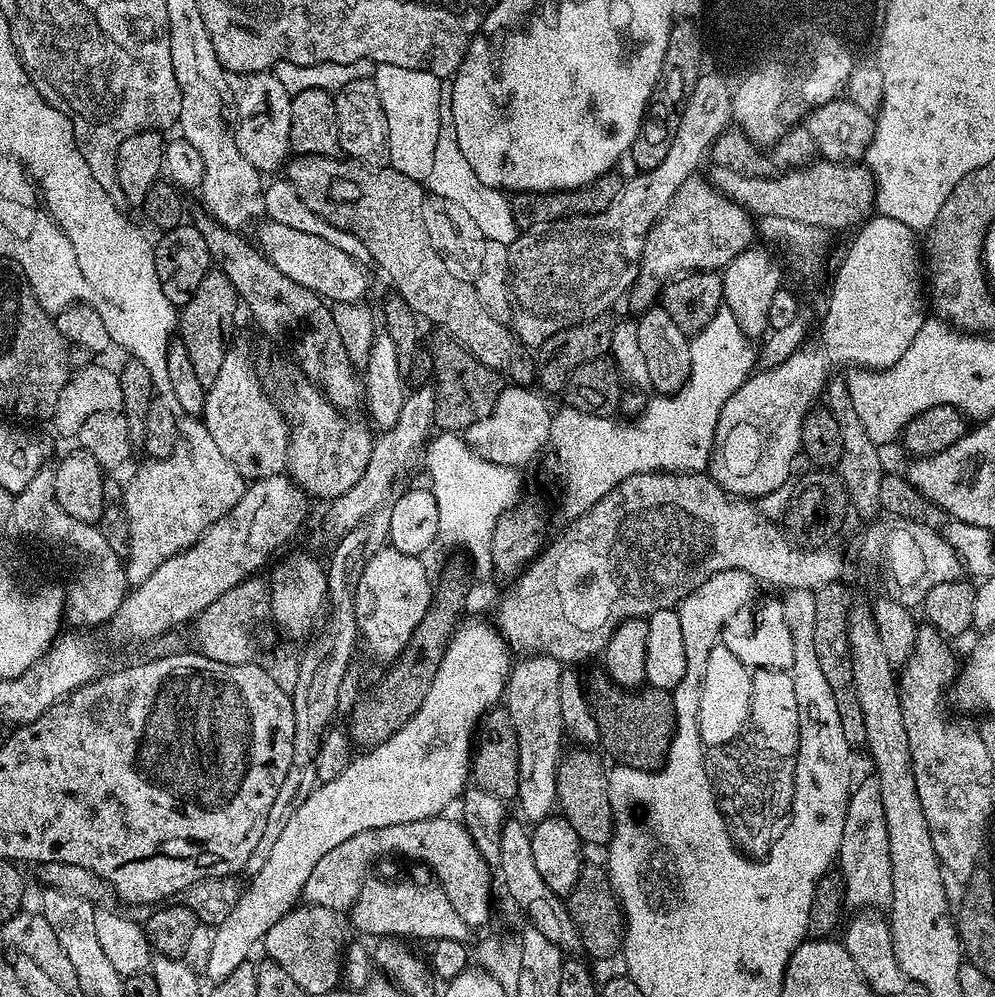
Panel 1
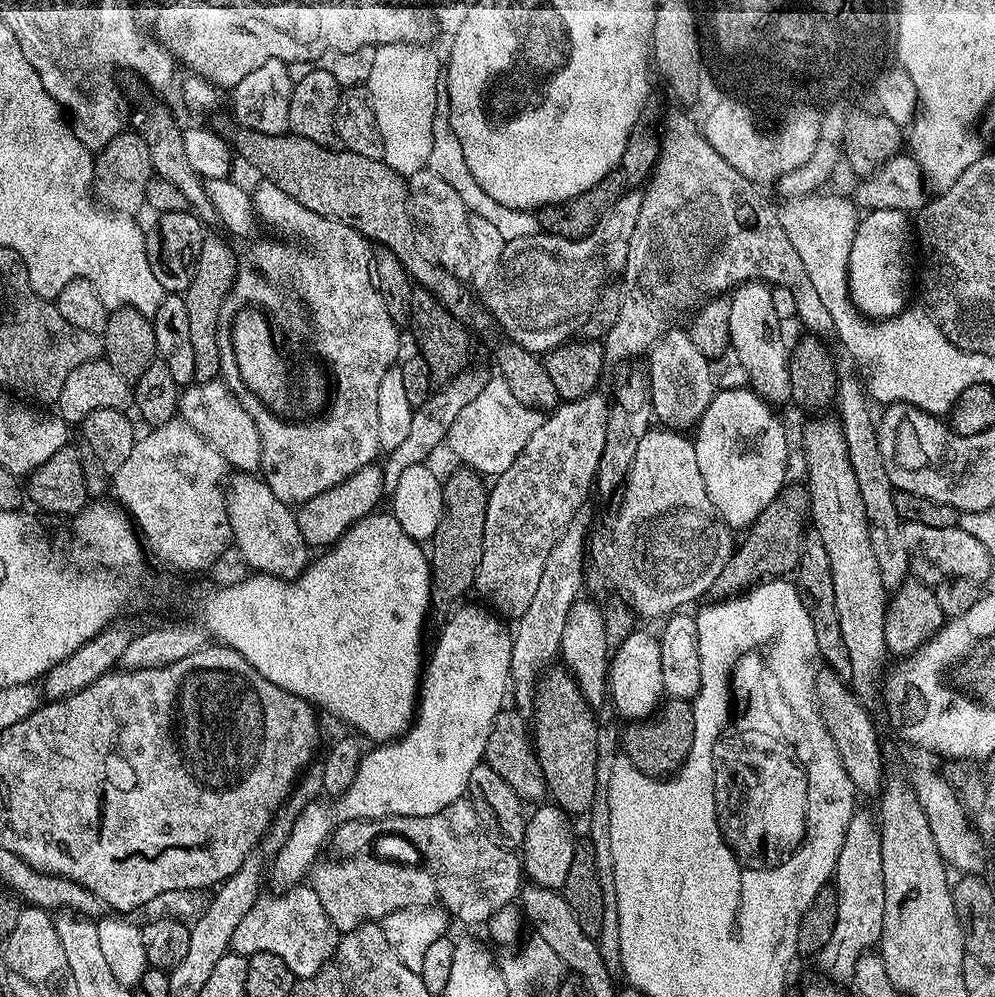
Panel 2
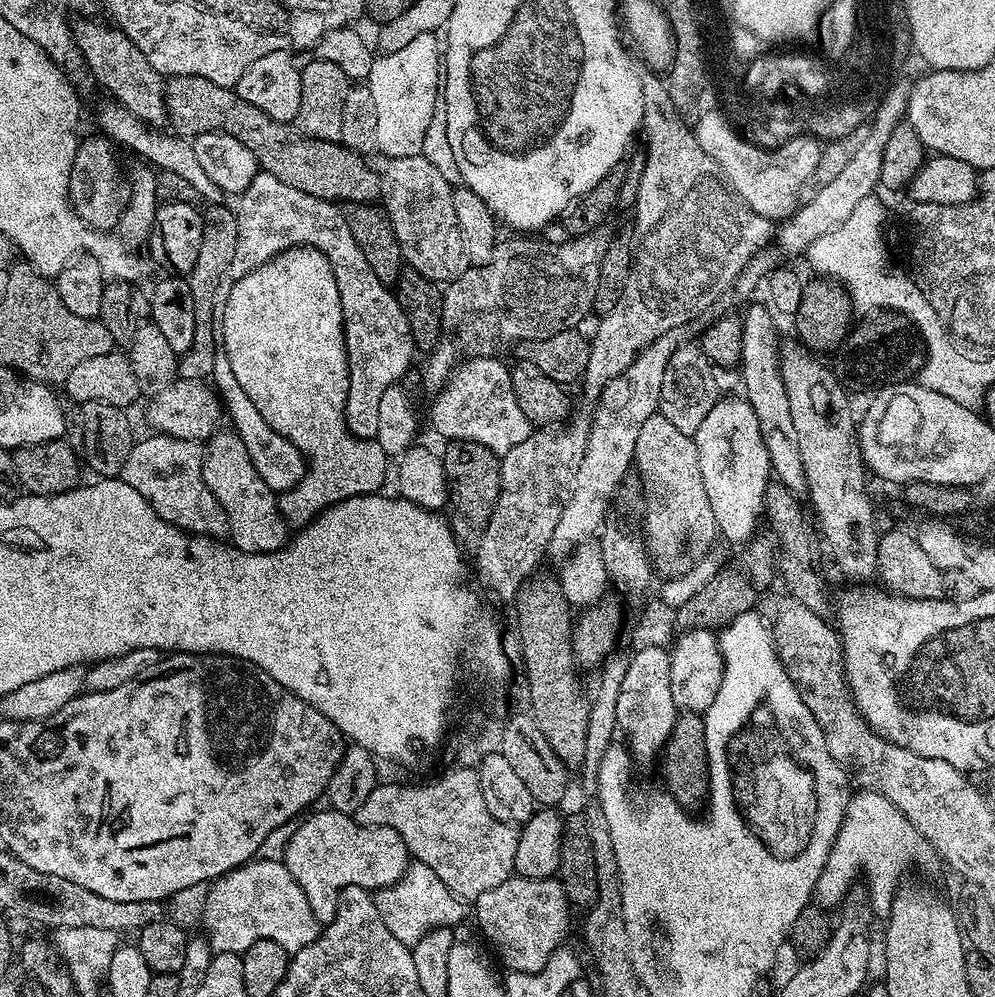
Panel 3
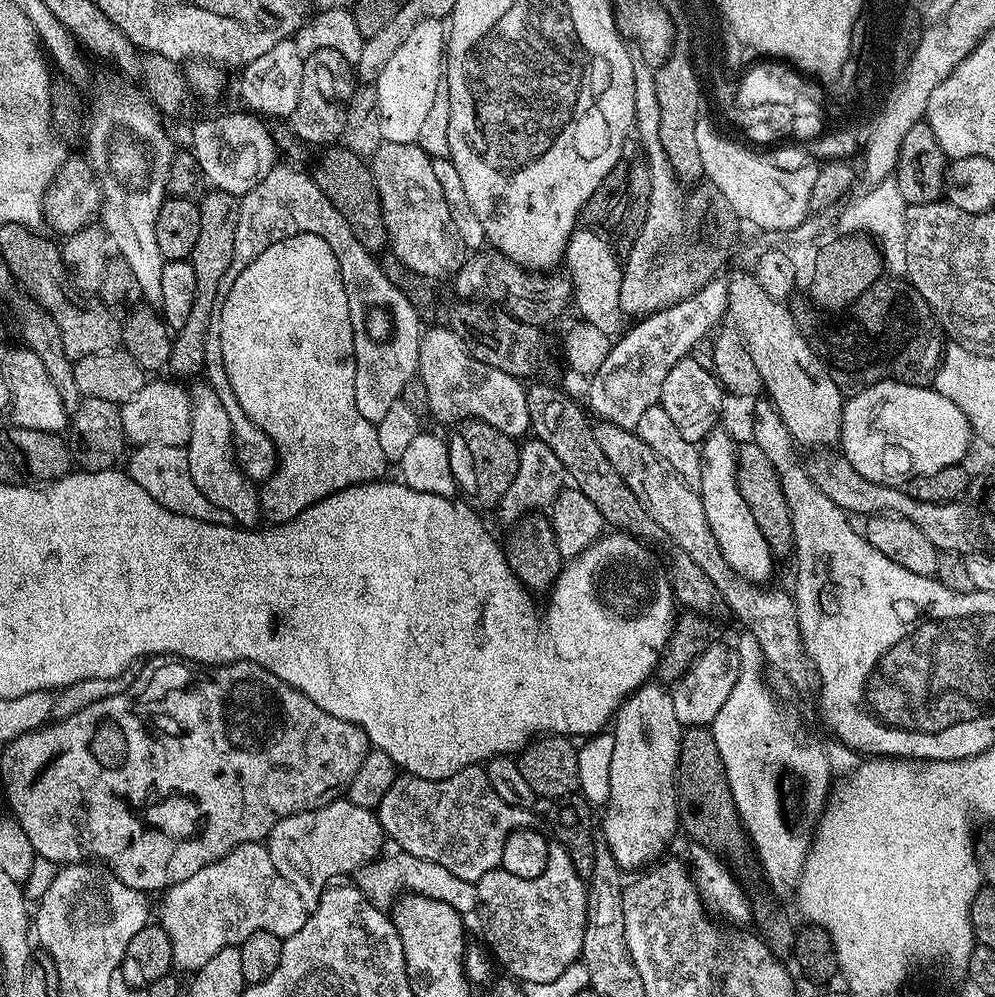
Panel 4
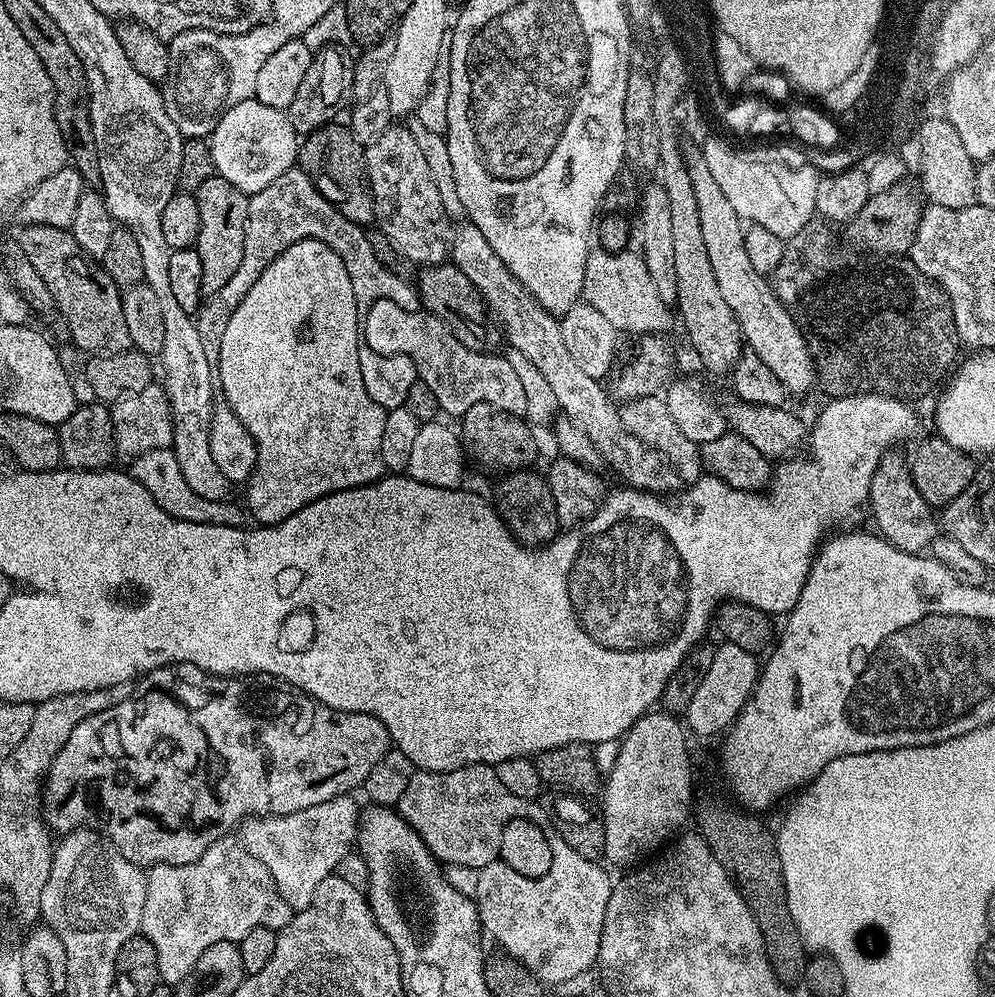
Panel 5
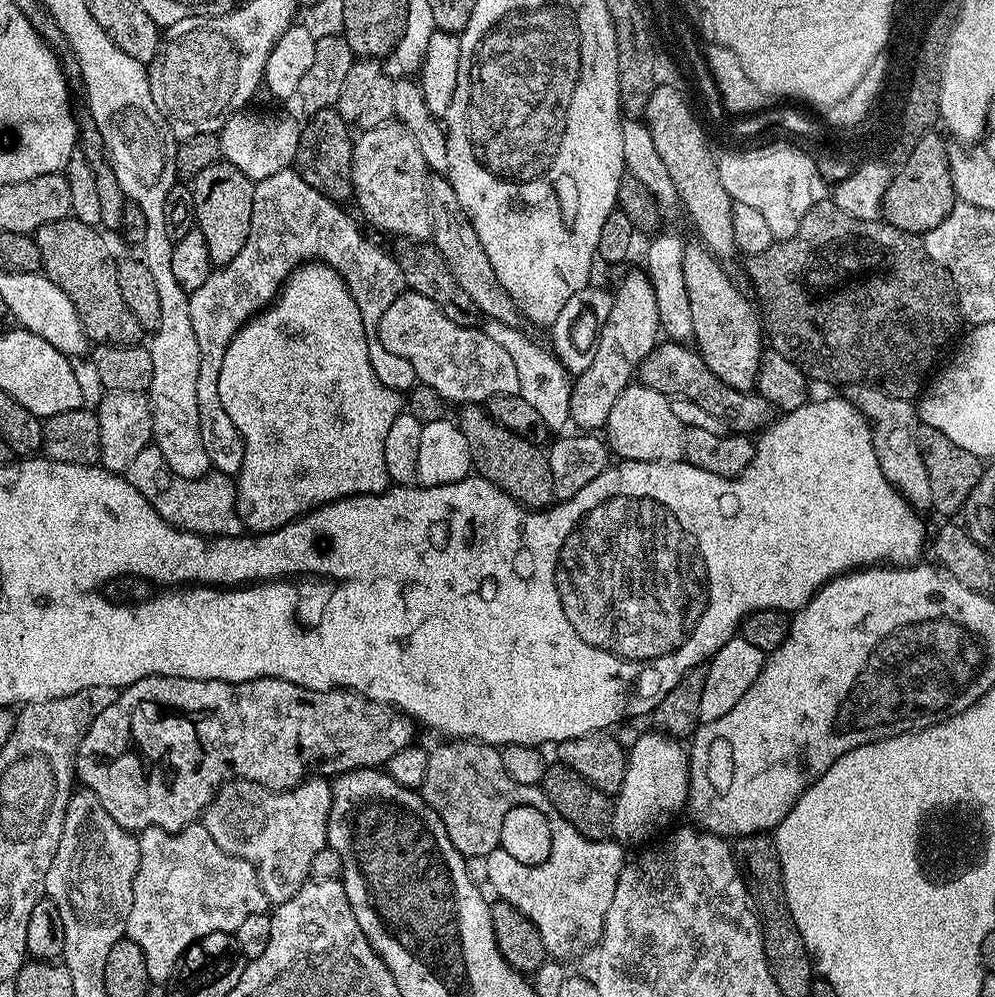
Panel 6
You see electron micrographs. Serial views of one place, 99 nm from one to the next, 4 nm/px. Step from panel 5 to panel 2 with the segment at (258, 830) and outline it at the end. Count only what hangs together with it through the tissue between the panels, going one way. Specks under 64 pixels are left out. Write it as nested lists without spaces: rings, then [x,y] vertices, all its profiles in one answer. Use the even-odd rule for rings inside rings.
[[[372,854],[320,862],[310,873],[310,887],[318,894],[322,910],[326,910],[330,922],[342,934],[352,932],[360,924],[383,921],[391,912],[403,908],[423,909],[437,899],[436,880],[427,867],[395,864],[392,860],[368,855]]]

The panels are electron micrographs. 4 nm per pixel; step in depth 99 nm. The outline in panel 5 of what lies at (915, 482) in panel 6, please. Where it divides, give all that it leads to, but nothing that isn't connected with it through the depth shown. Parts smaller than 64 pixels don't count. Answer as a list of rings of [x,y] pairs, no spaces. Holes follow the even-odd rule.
[[[891,454],[881,456],[880,464],[874,470],[872,484],[868,487],[868,504],[876,519],[875,531],[895,548],[917,554],[931,549],[938,535],[938,520],[932,505],[922,498],[922,494],[918,494],[909,465],[902,457]]]

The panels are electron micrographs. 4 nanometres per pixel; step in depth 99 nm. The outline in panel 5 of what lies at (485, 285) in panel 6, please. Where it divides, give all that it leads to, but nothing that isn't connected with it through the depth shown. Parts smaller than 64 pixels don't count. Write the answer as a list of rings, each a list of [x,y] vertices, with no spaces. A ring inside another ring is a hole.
[[[460,222],[451,229],[450,232],[450,260],[455,264],[458,270],[466,274],[468,280],[472,282],[474,288],[479,292],[482,301],[491,314],[491,317],[499,324],[503,330],[505,341],[509,347],[518,349],[537,367],[538,371],[543,374],[544,379],[549,383],[558,402],[559,409],[563,415],[572,421],[578,422],[582,430],[589,435],[590,440],[594,442],[598,450],[601,461],[607,464],[623,479],[625,485],[635,488],[637,491],[646,491],[650,494],[668,494],[668,491],[679,487],[680,479],[674,467],[668,462],[660,451],[646,446],[640,439],[630,434],[625,424],[622,422],[620,408],[605,388],[605,385],[594,378],[589,378],[574,363],[574,358],[570,355],[570,350],[563,341],[560,320],[533,298],[524,286],[512,274],[502,258],[494,254],[490,247],[490,242],[482,238],[482,230],[470,222]]]

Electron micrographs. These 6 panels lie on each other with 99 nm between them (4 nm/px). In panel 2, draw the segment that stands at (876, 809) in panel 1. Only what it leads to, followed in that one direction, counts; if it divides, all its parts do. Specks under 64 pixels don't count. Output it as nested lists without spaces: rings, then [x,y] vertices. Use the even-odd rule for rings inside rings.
[[[857,810],[846,826],[846,838],[836,855],[834,887],[838,894],[838,918],[830,942],[818,954],[820,968],[827,979],[851,981],[858,958],[879,945],[882,934],[882,914],[886,914],[886,890],[882,882],[882,846],[880,826],[875,815]]]

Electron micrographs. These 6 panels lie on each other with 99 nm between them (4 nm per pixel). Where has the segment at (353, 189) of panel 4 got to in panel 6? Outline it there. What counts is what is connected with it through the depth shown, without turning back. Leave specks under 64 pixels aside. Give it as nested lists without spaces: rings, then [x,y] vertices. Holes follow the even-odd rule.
[[[335,107],[326,110],[318,110],[311,113],[307,117],[308,121],[303,121],[300,130],[300,141],[298,142],[298,150],[294,161],[294,170],[300,177],[310,186],[314,186],[314,190],[318,190],[318,194],[322,194],[326,198],[337,202],[351,201],[352,194],[352,145],[354,143],[353,133],[348,133],[350,128],[349,121],[344,120],[336,113]]]

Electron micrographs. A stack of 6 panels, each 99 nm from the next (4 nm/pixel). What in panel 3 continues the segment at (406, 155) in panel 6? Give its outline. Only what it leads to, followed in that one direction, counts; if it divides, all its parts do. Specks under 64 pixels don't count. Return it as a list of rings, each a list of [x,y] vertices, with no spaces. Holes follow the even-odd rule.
[[[424,156],[391,158],[387,163],[384,172],[382,168],[379,173],[379,199],[384,200],[382,208],[392,222],[404,264],[444,286],[470,267],[461,227],[454,214],[453,185],[448,184]]]

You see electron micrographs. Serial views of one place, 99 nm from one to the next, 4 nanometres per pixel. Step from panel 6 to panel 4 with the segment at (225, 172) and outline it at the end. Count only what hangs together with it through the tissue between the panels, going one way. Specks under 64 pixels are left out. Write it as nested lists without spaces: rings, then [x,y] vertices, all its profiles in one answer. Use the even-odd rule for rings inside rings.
[[[205,191],[198,201],[200,205],[200,225],[198,226],[198,243],[190,261],[194,268],[194,282],[198,282],[198,290],[194,298],[194,306],[190,309],[190,318],[186,318],[186,326],[182,326],[172,336],[172,349],[168,359],[167,371],[173,377],[199,377],[206,362],[206,334],[210,327],[210,318],[217,302],[218,285],[226,270],[230,269],[234,256],[234,236],[237,233],[240,201],[229,192]]]

